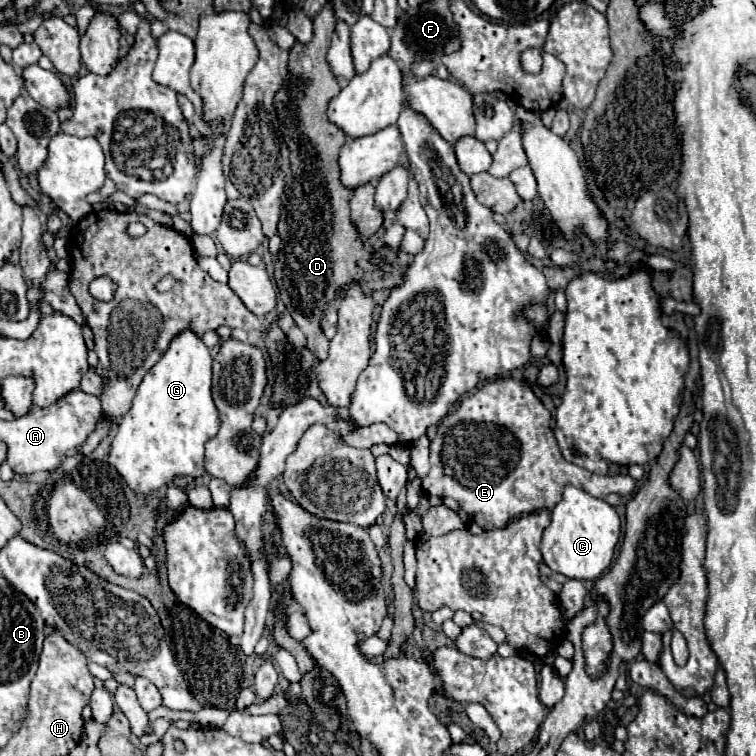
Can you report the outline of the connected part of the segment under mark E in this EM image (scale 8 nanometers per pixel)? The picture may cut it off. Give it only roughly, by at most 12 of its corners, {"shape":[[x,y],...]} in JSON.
{"shape":[[524,380],[482,384],[438,424],[422,490],[484,530],[566,486],[634,494],[558,452]]}

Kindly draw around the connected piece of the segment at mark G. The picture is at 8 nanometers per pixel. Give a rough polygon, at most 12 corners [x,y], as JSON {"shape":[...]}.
{"shape":[[178,334],[118,420],[138,496],[202,478],[218,434],[212,356]]}

